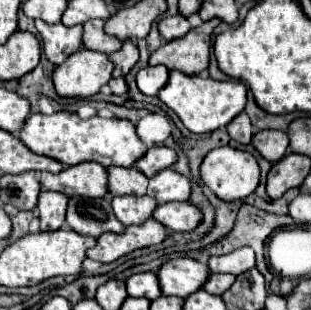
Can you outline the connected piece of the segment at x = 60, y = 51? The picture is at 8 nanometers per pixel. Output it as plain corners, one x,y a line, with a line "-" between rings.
35,21
35,27
43,39
43,51
47,59
55,65
61,65
69,55
83,47
83,25
65,27
63,23
49,25
45,21

